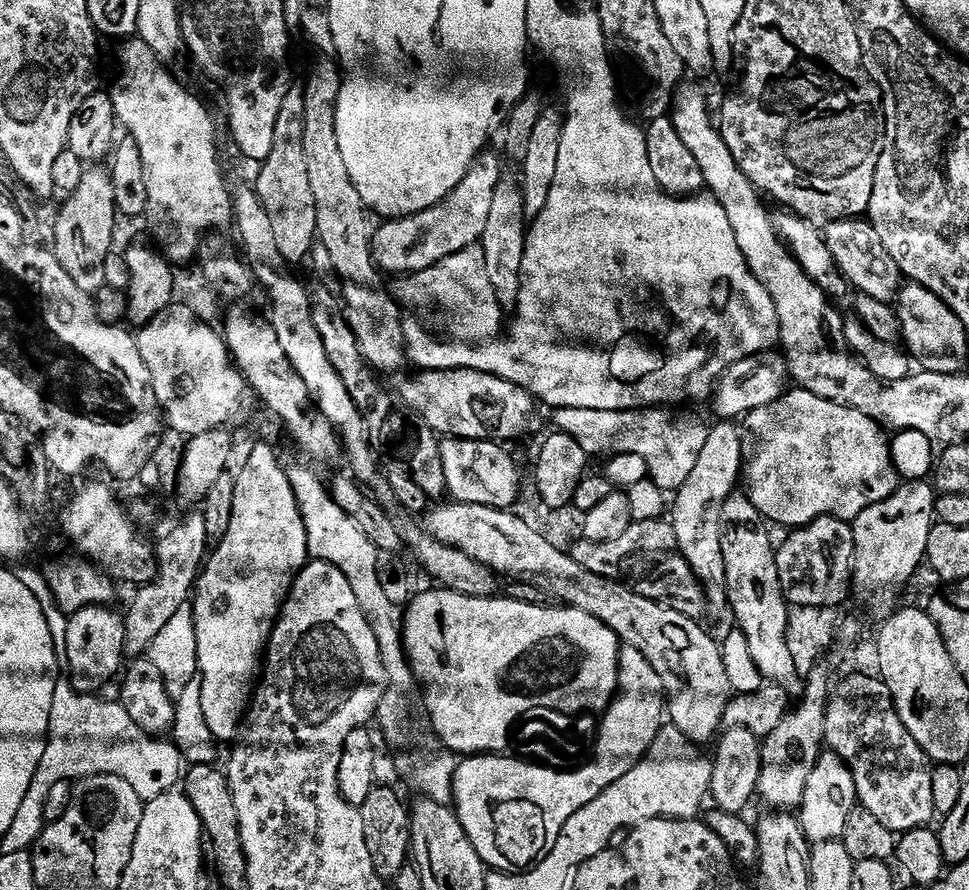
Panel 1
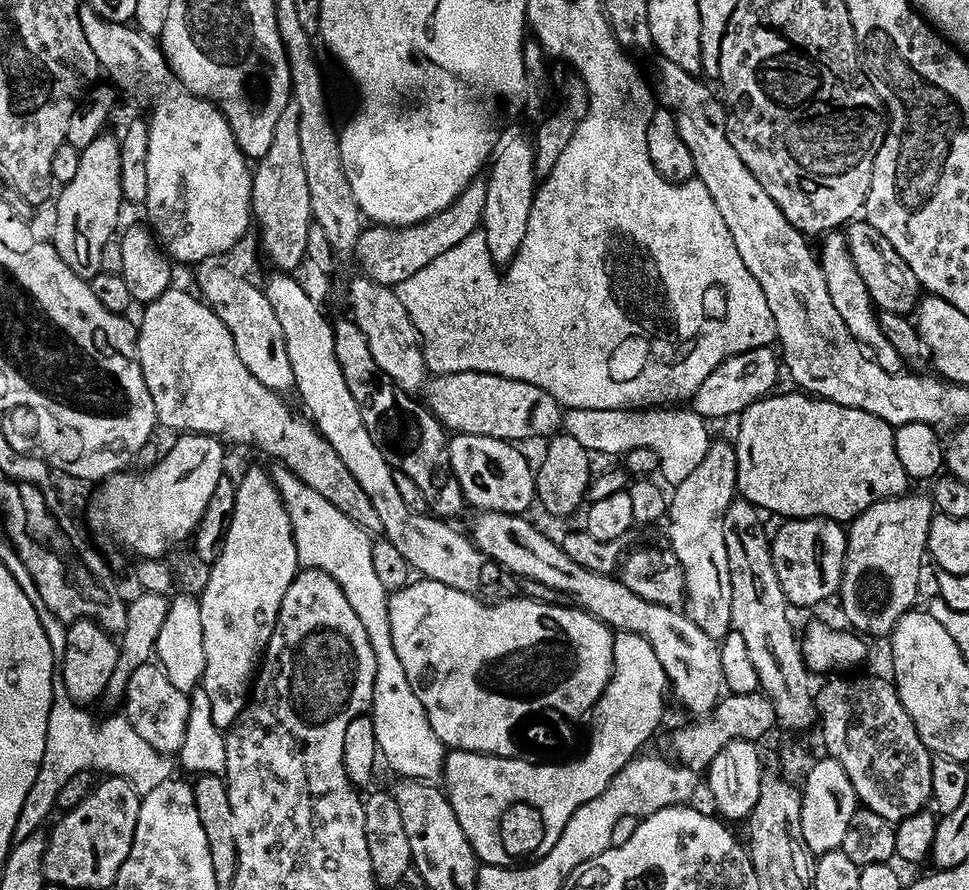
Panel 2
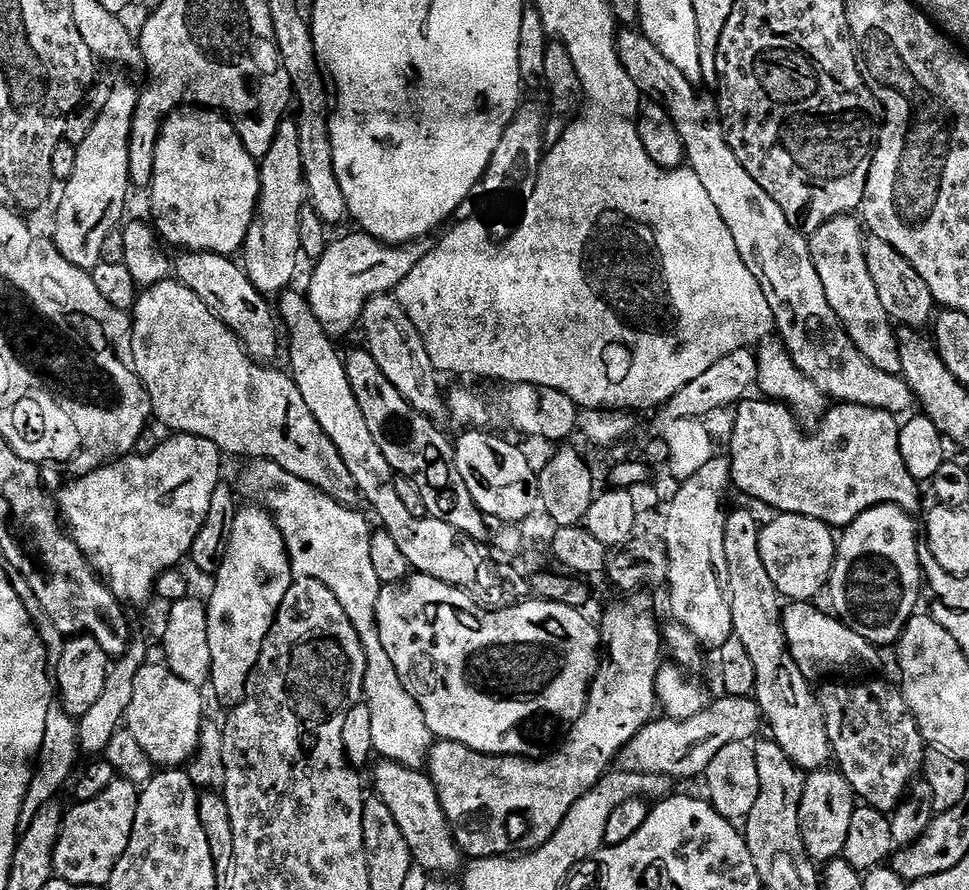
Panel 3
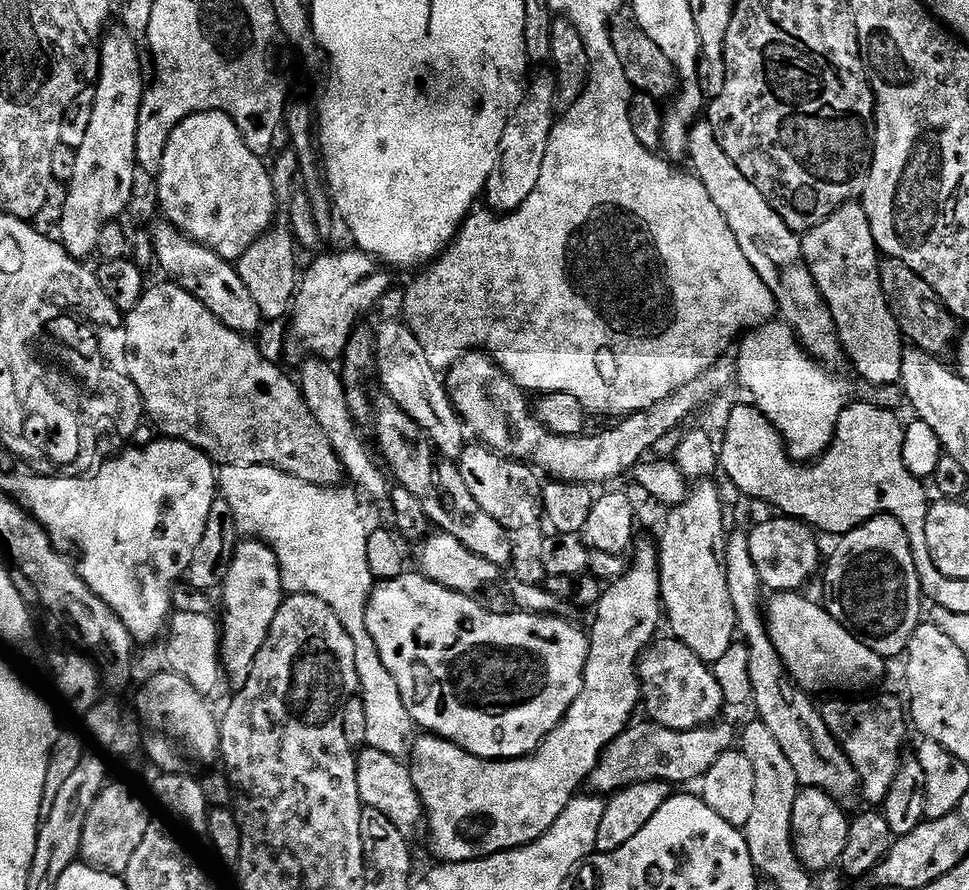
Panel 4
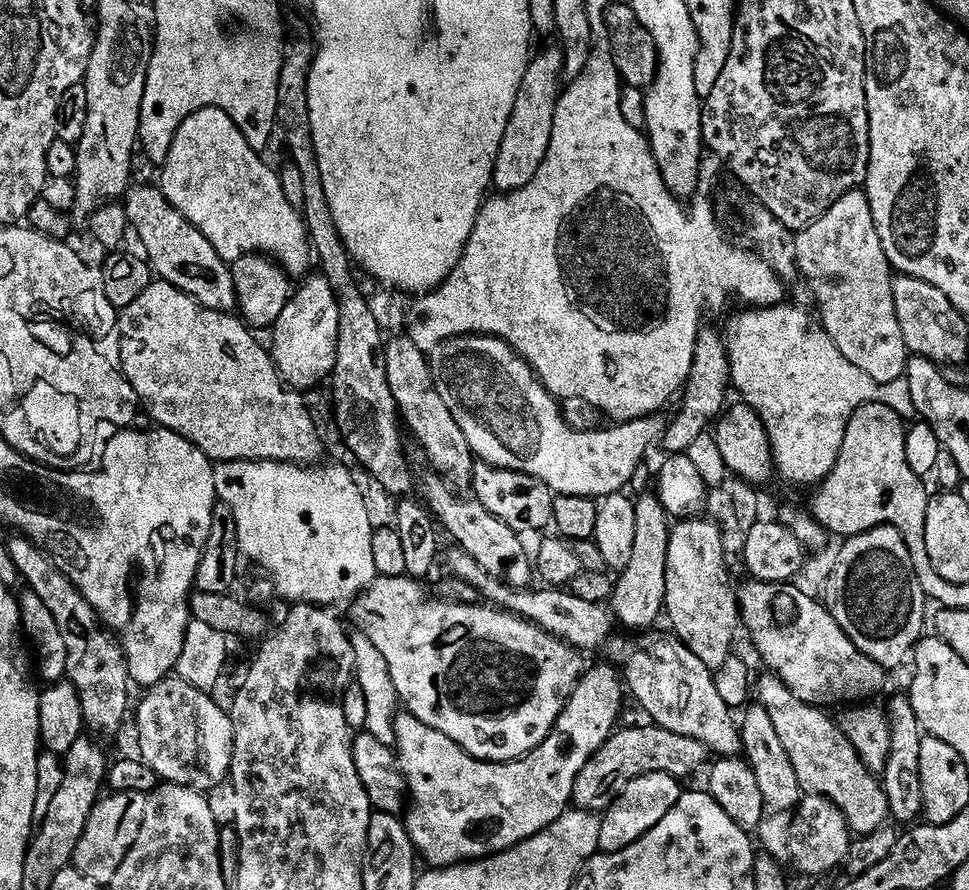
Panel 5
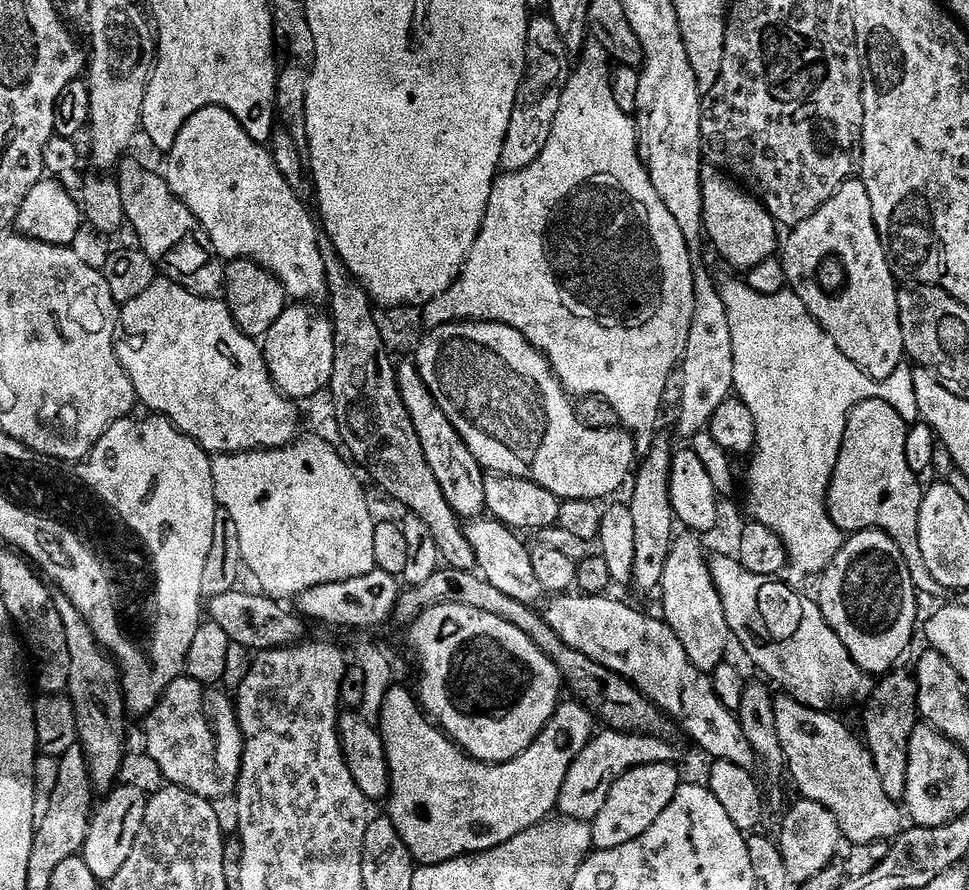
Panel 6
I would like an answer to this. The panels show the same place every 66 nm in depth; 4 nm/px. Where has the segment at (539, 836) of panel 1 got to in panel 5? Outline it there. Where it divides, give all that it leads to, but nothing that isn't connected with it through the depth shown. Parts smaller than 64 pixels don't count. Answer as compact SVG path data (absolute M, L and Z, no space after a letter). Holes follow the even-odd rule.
M655 494L639 497L636 500L636 517L634 518L634 554L630 554L630 562L619 573L619 578L615 581L611 599L610 611L617 621L620 620L628 628L640 628L636 630L648 630L653 627L656 619L661 619L665 611L664 599L666 598L666 554L670 546L670 517L662 506L660 497ZM608 664L588 669L591 675L583 688L575 691L576 697L564 716L559 715L559 729L555 735L525 763L508 760L504 764L494 764L491 760L479 760L462 750L458 742L446 738L446 734L426 726L426 722L412 716L411 712L404 710L397 715L394 751L400 760L406 796L410 801L406 808L406 827L417 853L423 859L425 856L432 868L450 868L454 864L483 860L486 856L505 852L507 848L538 835L563 812L569 811L574 782L582 766L586 766L592 755L617 731L624 696L626 700L626 684L617 669L615 672Z

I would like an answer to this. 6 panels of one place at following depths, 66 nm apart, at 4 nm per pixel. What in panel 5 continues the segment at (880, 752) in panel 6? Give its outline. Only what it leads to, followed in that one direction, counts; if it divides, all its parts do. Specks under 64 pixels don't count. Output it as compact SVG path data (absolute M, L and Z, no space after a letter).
M907 695L894 697L889 704L886 704L886 711L890 722L890 748L888 761L882 773L882 783L888 803L888 815L893 821L897 820L897 822L895 821L897 825L908 826L919 821L922 816L922 784L920 778L922 729L914 714L912 701Z

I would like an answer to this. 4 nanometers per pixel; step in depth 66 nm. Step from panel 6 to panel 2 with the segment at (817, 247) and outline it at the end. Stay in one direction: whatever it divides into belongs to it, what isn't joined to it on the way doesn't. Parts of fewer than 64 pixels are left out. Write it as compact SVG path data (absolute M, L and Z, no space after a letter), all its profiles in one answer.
M840 230L829 232L823 237L822 243L824 245L818 248L818 259L826 274L826 286L830 286L830 298L834 298L834 307L838 314L842 314L842 322L846 322L850 334L854 334L856 341L864 345L876 363L882 366L882 370L895 376L901 375L905 371L906 362L898 354L898 350L894 350L894 346L886 342L886 334L882 334L878 309L872 303L870 290L866 290L866 282L862 282L858 274L858 266L852 257L851 248L848 247L847 235Z

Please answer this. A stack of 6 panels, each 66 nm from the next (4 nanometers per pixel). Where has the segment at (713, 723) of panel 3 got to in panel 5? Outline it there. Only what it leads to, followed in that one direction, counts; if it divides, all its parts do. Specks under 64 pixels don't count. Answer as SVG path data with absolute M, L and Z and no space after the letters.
M621 727L592 755L586 766L582 766L572 791L572 804L579 811L603 813L611 807L617 793L640 775L660 773L684 778L694 775L704 763L709 763L710 753L702 742L665 728L647 727Z

